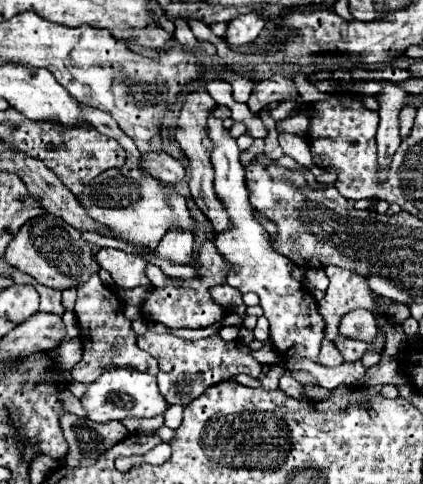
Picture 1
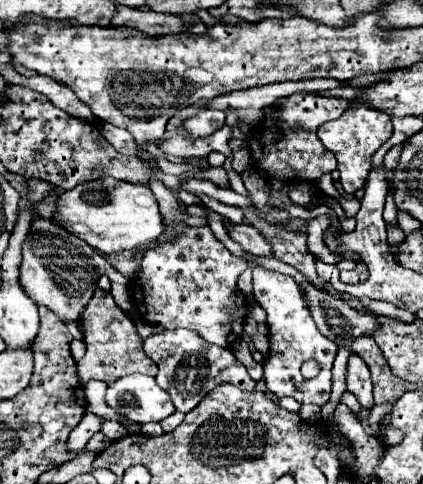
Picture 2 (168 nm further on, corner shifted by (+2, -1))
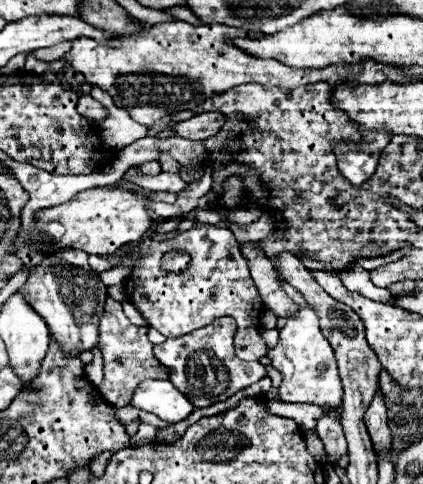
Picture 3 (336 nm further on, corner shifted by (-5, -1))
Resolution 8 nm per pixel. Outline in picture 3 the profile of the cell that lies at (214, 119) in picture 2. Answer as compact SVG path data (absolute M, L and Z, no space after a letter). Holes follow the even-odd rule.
M202 112L202 114L192 116L190 120L178 122L174 128L178 136L192 138L192 140L206 140L218 134L224 122L226 122L226 116L220 112Z

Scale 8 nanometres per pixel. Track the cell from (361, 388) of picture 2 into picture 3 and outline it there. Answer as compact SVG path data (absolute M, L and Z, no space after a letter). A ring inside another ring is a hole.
M376 394L364 414L364 422L366 422L372 442L376 446L376 452L386 452L392 446L392 438L390 438L390 430L388 430L386 420L388 418L386 418L384 398L380 394Z

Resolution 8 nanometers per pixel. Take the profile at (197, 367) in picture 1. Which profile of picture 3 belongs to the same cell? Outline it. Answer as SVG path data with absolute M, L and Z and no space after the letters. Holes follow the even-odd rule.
M218 318L210 326L178 338L168 338L166 342L154 346L154 356L170 370L170 382L194 404L194 408L206 408L228 400L232 394L266 376L266 368L260 362L244 362L236 356L232 346L234 332L236 322L232 318Z

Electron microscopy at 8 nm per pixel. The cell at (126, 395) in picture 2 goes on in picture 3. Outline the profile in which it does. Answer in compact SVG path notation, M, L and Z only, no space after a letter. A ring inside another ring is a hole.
M142 380L134 390L130 404L156 414L168 424L184 420L194 410L188 398L184 398L184 394L180 394L170 380Z

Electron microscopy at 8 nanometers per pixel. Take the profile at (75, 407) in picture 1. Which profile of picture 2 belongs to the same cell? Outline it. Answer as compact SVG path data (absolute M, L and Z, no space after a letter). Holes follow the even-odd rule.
M99 432L97 436L93 436L93 438L87 442L85 450L93 452L93 454L99 454L101 450L105 450L105 446L109 446L109 440L105 438L105 434L103 434L103 432Z

